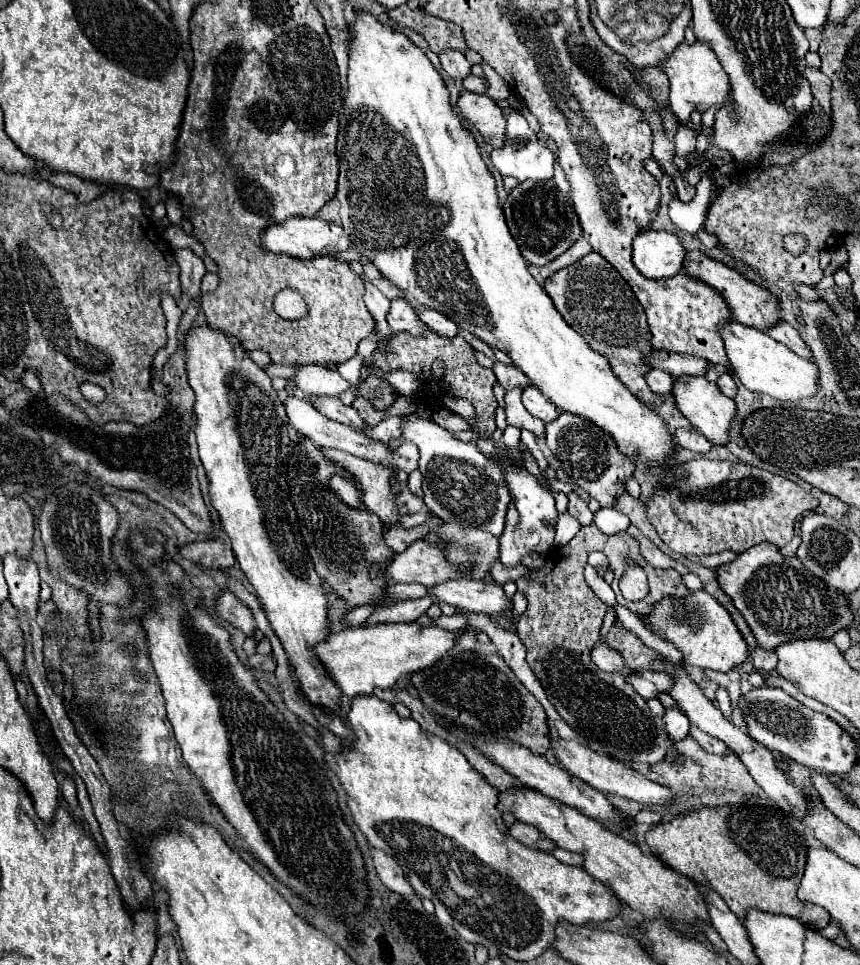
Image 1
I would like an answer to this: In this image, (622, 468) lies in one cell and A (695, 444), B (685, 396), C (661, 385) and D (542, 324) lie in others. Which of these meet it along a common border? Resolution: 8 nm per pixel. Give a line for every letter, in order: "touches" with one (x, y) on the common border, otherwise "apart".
A: apart
B: apart
C: apart
D: touches (603, 430)

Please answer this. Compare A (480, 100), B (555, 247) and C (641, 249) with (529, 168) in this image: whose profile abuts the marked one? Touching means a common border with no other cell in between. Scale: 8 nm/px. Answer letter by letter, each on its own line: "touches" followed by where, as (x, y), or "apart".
A: touches (504, 130)
B: touches (535, 179)
C: apart

